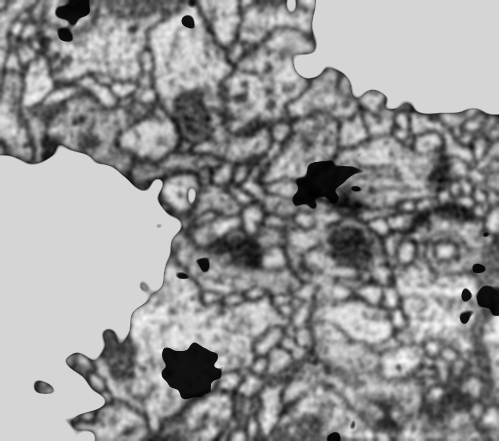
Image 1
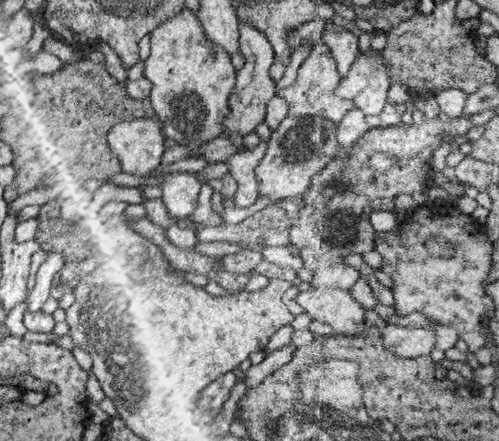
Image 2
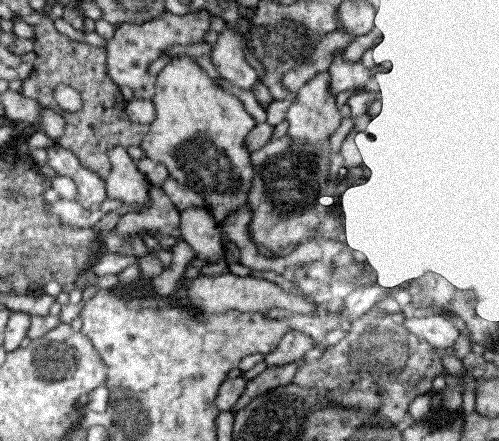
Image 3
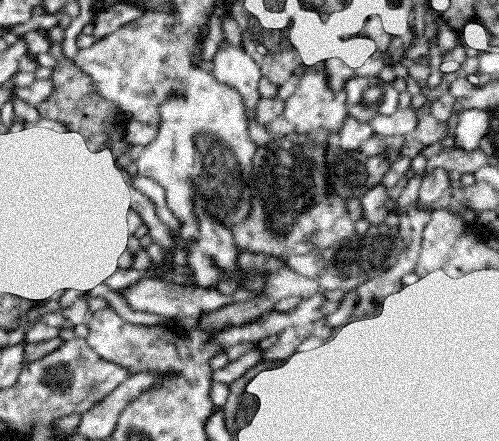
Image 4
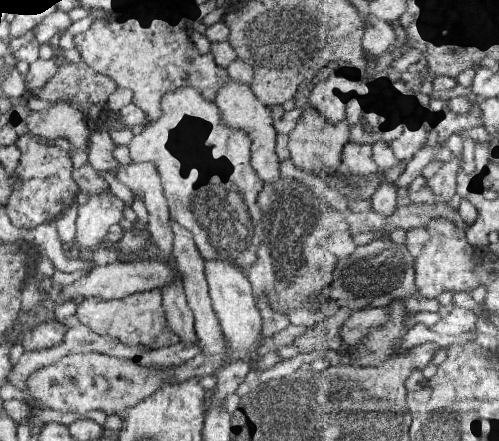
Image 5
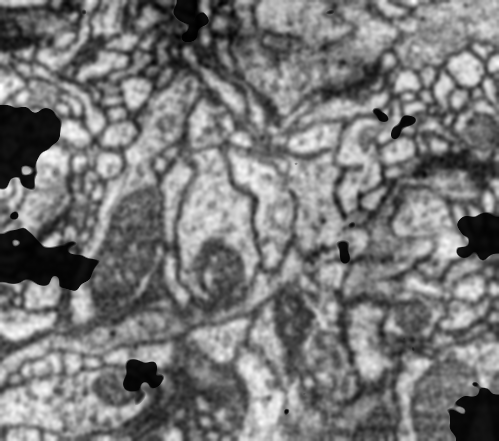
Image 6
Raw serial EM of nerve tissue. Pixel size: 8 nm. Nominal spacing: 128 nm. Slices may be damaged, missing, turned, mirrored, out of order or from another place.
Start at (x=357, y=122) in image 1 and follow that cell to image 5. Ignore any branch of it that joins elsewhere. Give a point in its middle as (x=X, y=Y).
(x=359, y=158)

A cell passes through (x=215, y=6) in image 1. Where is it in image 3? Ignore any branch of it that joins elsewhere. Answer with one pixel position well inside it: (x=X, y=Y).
(x=228, y=57)

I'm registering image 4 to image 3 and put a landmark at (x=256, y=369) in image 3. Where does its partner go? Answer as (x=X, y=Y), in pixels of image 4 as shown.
(x=254, y=351)

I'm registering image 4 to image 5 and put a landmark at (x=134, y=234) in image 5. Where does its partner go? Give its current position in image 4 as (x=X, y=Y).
(x=136, y=252)

